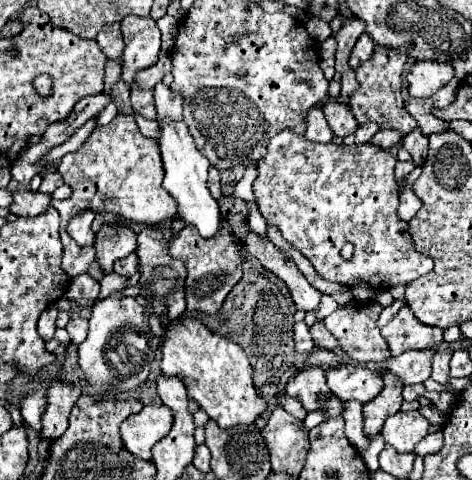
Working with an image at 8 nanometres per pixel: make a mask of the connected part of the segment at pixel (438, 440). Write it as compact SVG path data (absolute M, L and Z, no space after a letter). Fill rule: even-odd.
M435 432L427 435L415 446L417 456L427 456L427 454L437 454L443 448L444 438L442 433Z

